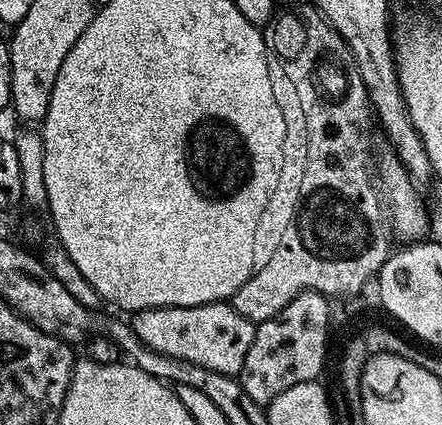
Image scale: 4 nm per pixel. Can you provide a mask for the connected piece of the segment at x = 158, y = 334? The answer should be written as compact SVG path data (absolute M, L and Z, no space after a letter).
M227 301L196 307L151 307L134 316L133 326L137 337L149 349L233 376L238 376L245 365L245 357L249 345L253 345L256 329L256 324L241 317L241 313L237 313L237 309L233 309Z

